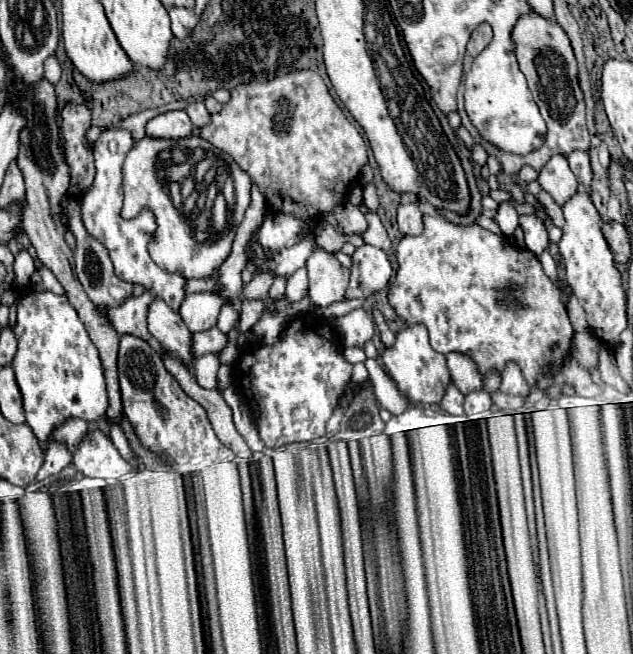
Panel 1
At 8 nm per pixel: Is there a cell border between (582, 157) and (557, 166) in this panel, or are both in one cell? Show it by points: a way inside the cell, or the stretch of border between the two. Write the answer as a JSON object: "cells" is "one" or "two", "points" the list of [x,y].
{"cells":"two","points":[[567,156],[568,163],[570,164],[570,169],[572,169],[574,175],[578,178],[581,187]]}

